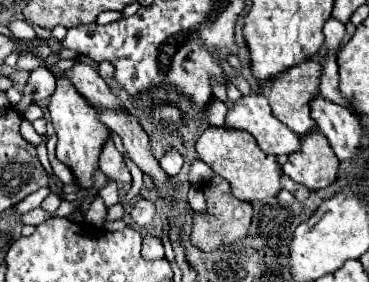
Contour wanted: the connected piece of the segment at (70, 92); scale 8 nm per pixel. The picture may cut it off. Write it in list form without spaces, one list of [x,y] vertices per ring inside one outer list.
[[[66,76],[58,78],[56,90],[50,96],[48,110],[50,110],[54,130],[58,134],[58,144],[56,144],[58,160],[72,168],[78,186],[90,188],[92,174],[98,168],[98,156],[100,156],[104,144],[110,140],[112,132],[100,122],[100,112],[74,88],[74,84]]]

